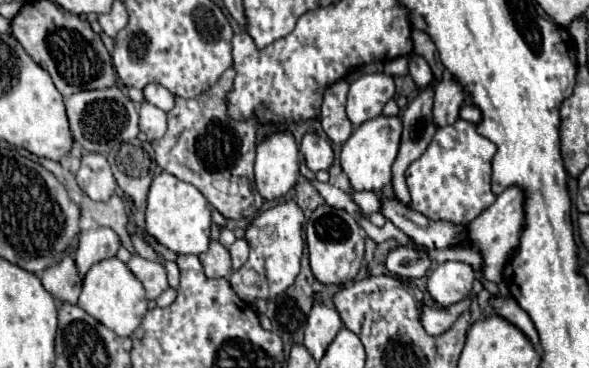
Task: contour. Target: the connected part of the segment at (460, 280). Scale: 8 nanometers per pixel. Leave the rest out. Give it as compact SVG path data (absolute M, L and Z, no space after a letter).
M444 262L428 276L428 292L440 306L452 306L472 290L474 270L464 262Z

